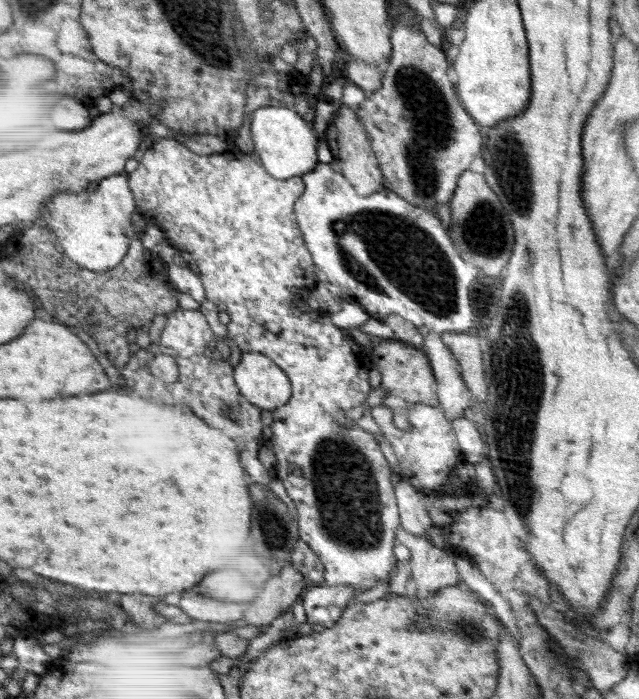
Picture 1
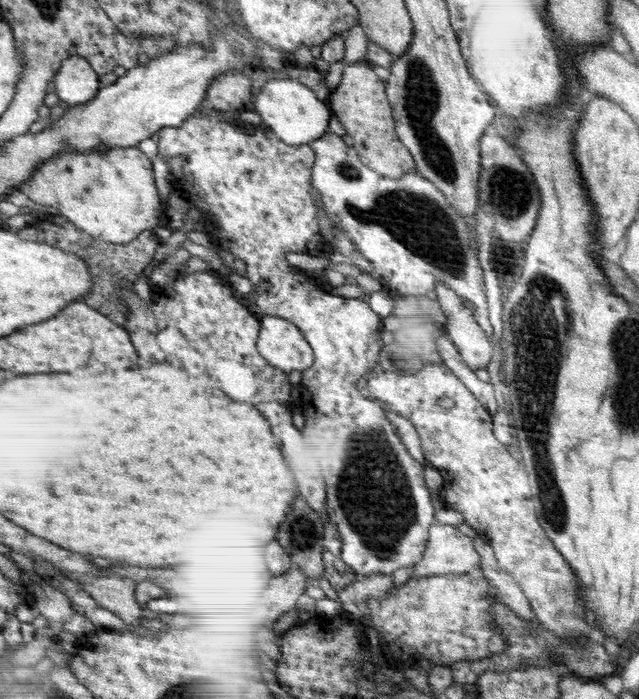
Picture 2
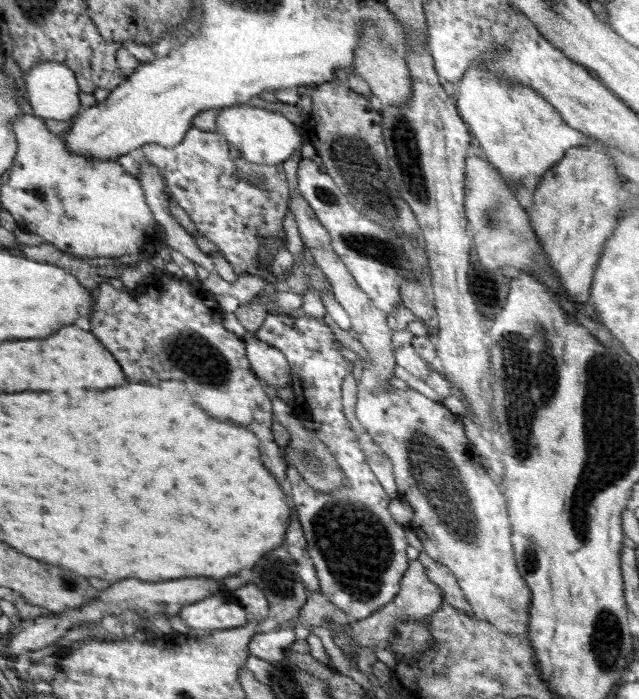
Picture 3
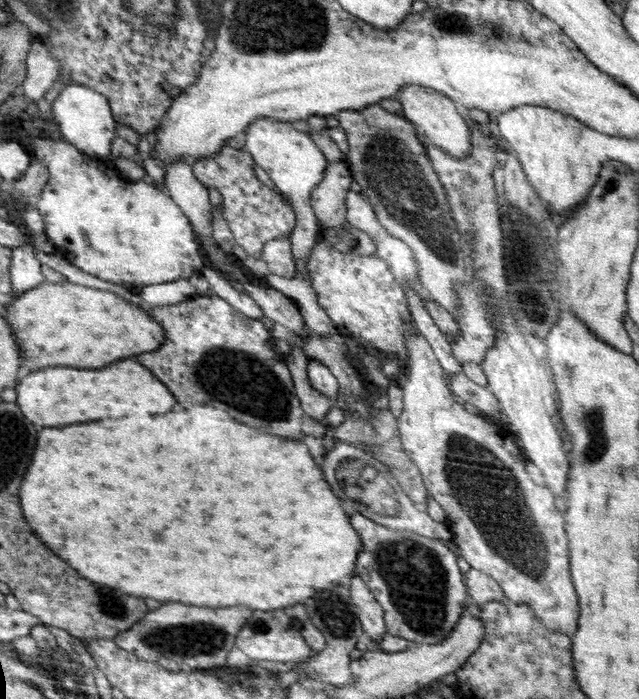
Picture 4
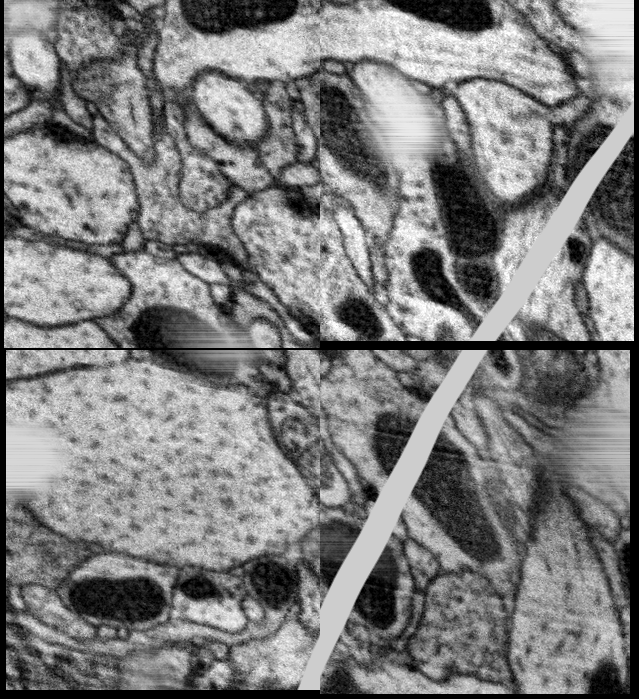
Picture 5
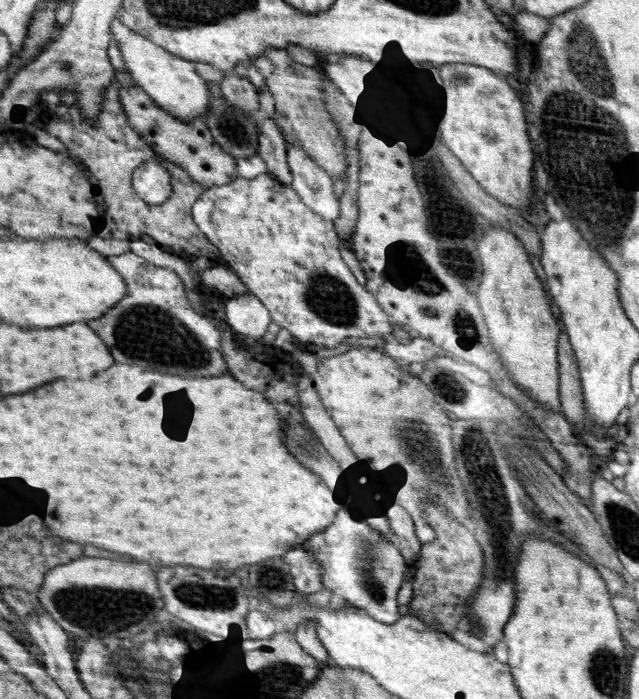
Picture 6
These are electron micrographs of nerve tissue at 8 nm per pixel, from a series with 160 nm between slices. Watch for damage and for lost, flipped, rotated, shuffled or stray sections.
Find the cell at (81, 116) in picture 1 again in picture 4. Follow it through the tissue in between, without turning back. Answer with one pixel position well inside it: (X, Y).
(85, 118)

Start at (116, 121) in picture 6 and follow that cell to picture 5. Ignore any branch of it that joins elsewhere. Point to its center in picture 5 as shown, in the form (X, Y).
(164, 218)

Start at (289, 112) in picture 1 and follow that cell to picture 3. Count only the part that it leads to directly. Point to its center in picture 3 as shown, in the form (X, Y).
(265, 138)

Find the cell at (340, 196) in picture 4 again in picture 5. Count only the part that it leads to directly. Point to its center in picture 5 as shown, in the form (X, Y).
(279, 150)

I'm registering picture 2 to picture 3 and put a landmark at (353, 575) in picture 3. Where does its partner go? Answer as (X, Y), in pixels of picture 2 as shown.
(379, 547)

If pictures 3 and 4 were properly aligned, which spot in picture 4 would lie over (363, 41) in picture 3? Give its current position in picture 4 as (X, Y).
(397, 62)

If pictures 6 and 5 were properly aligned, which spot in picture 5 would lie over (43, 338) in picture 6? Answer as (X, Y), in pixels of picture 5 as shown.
(62, 333)

